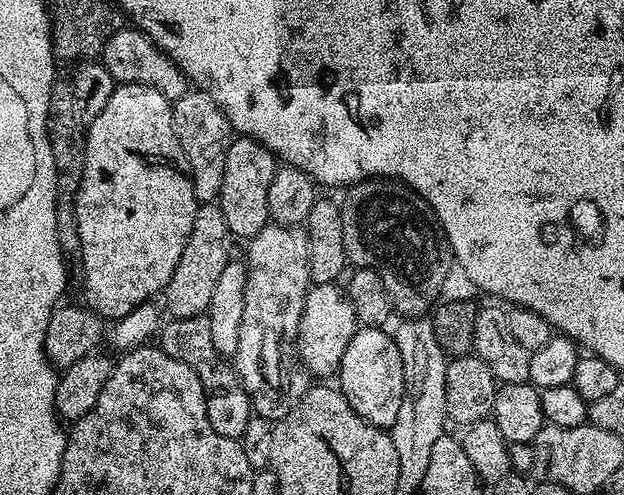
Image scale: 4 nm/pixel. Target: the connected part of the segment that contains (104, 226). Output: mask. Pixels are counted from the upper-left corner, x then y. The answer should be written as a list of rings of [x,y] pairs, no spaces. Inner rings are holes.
[[[117,84],[110,99],[106,99],[106,107],[87,122],[74,233],[80,236],[80,265],[84,268],[87,304],[101,317],[119,319],[130,315],[139,305],[151,302],[155,293],[163,294],[170,283],[198,212],[192,179],[185,168],[187,163],[172,122],[172,102],[154,87]]]

